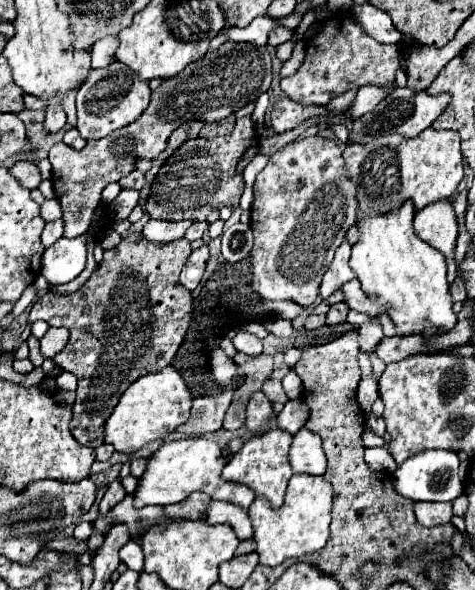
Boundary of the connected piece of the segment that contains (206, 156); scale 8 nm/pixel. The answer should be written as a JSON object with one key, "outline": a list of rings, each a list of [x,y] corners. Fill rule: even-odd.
{"outline":[[[252,115],[236,119],[236,127],[228,137],[186,139],[160,167],[150,187],[146,199],[148,217],[166,221],[206,221],[210,211],[220,211],[222,207],[236,209],[244,191],[242,169],[258,155],[258,149]]]}

